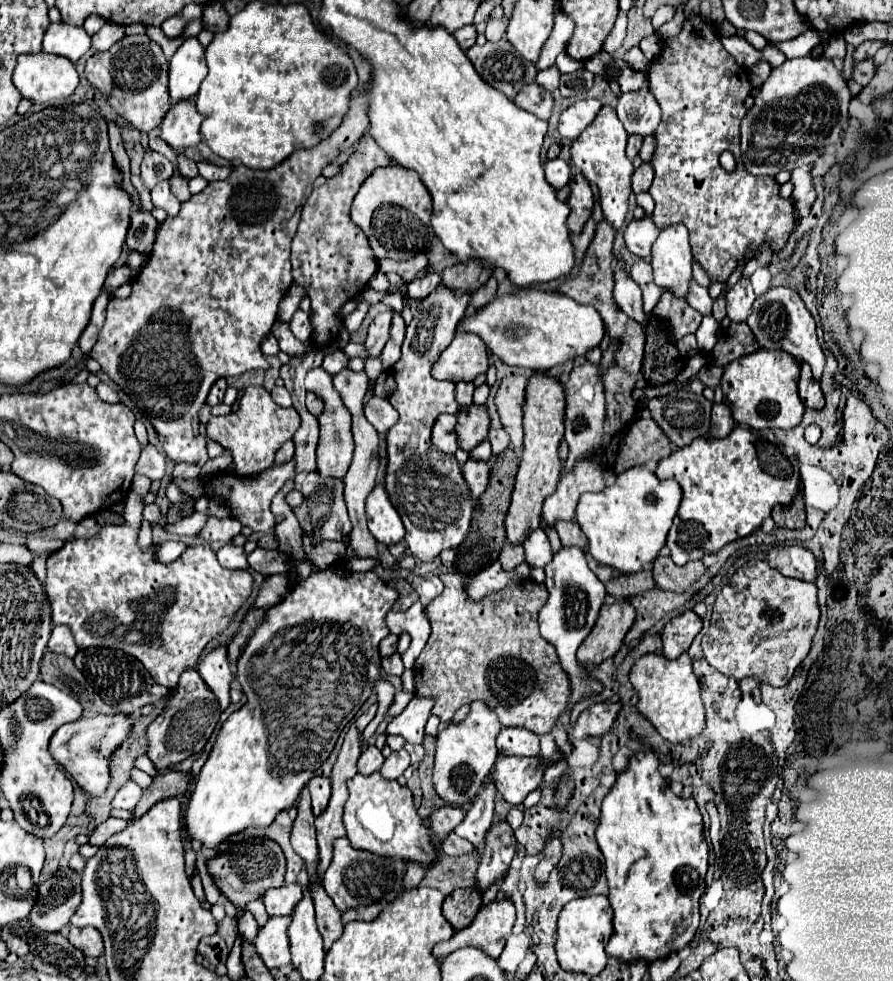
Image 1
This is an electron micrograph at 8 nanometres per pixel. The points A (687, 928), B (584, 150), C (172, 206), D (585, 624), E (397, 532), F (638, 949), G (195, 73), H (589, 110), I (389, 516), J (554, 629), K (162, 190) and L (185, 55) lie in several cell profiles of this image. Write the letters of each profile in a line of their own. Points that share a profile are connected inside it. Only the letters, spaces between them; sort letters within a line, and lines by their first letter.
A F
B
C K
D J
E I
G L
H

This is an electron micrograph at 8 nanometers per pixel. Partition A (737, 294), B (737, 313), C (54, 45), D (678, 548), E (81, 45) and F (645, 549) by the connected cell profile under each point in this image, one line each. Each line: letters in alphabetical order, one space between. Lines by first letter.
A B
C E
D
F

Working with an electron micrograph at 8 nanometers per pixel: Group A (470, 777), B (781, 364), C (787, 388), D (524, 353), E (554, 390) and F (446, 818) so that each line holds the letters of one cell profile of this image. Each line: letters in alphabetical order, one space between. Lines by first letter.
A
B C
D
E
F

